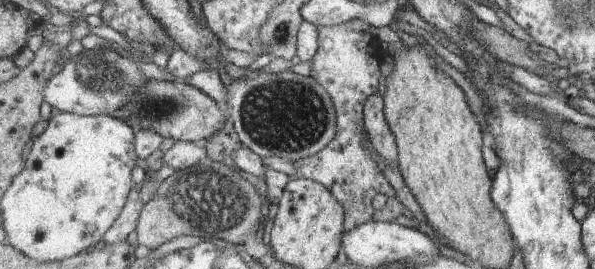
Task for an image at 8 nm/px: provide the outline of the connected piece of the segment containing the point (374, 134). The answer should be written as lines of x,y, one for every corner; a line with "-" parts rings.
378,92
365,100
363,127
366,129
375,152
391,166
400,164
396,136
393,134
385,114
384,96

